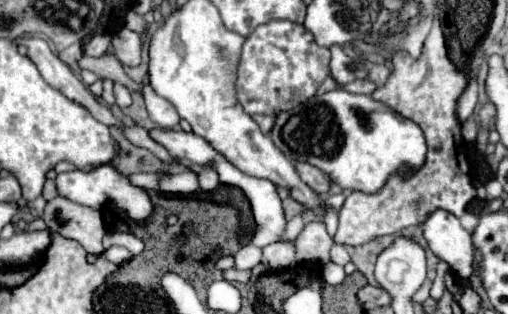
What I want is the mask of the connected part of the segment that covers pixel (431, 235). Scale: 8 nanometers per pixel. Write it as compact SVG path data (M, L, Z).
M432 213L424 223L424 237L442 261L450 265L456 277L466 283L466 279L474 273L474 243L472 235L460 225L456 217L450 213Z

